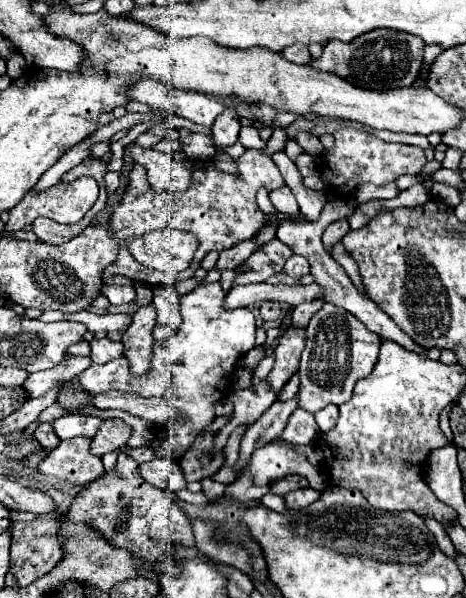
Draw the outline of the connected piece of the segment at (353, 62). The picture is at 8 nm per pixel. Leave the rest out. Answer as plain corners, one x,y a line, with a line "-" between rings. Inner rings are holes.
376,29
376,33
364,33
360,41
330,41
322,55
308,65
318,71
336,73
340,79
360,89
398,89
408,87
418,79
422,67
424,41
420,37
408,37
406,33
388,33
388,29

